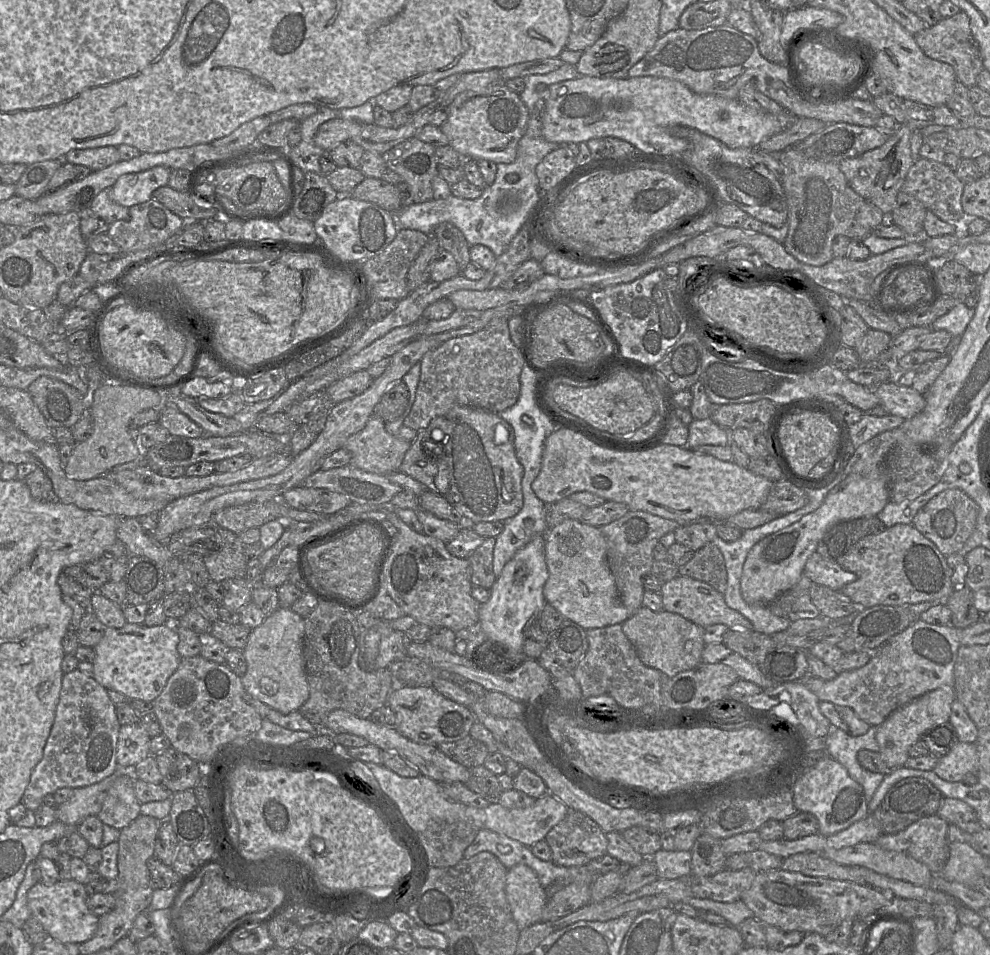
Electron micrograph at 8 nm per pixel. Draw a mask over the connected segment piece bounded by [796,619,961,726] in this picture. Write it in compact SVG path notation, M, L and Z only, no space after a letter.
M918 619L908 628L890 638L863 667L844 671L832 680L810 674L799 680L821 702L851 708L870 726L879 726L897 708L942 686L954 686L954 665L961 646L956 628L933 625Z

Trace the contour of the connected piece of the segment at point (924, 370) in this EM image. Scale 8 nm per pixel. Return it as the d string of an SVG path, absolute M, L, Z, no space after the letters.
M942 355L939 358L924 362L912 370L898 372L891 381L899 385L911 387L924 395L946 368L951 358L951 355Z

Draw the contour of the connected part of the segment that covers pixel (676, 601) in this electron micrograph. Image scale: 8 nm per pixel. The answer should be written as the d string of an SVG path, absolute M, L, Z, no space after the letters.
M678 575L665 582L660 590L663 609L675 613L703 628L714 624L724 624L729 629L754 630L751 622L742 614L728 607L724 594L716 591L709 584L688 576Z

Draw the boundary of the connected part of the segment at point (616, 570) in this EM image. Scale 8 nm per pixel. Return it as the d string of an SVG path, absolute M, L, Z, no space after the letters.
M629 511L620 519L598 527L607 543L607 563L614 577L620 600L629 615L643 606L643 577L651 572L653 549L660 538L674 532L679 523L644 511Z

